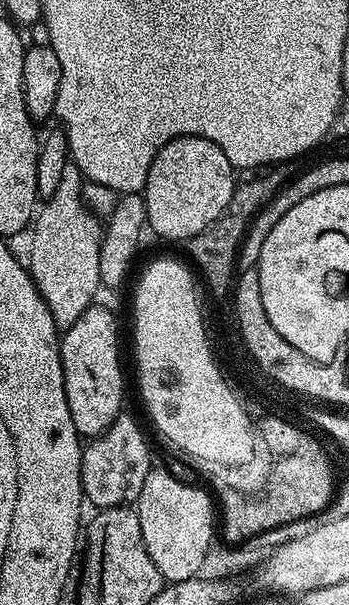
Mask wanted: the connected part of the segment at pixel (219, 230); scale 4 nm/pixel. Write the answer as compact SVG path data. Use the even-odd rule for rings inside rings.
M272 170L265 178L259 178L255 182L237 184L233 190L231 202L223 210L223 214L207 230L203 230L198 236L188 241L189 256L201 267L201 272L205 275L205 280L209 283L209 288L217 296L228 297L235 284L235 271L239 264L239 253L248 232L253 217L258 211L265 207L286 183L287 176Z

